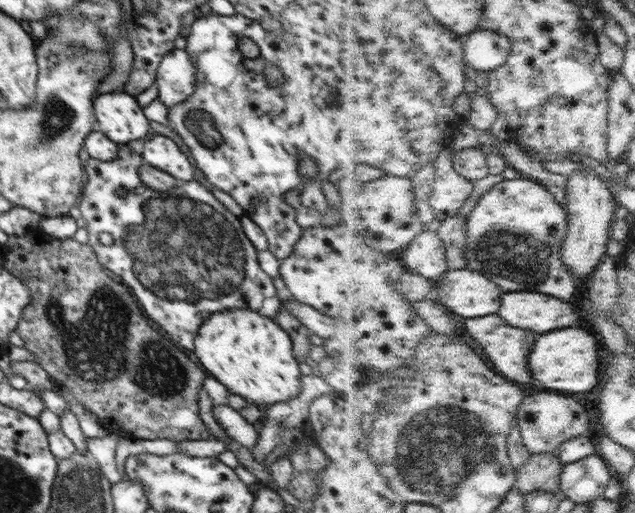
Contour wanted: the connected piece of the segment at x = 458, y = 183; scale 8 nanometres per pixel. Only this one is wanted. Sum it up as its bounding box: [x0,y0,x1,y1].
[431,147,475,221]

